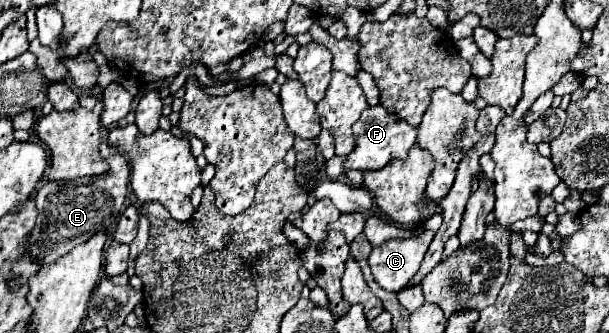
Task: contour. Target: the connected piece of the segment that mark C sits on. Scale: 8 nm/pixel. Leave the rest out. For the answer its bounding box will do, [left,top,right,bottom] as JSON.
[368,231,434,291]

